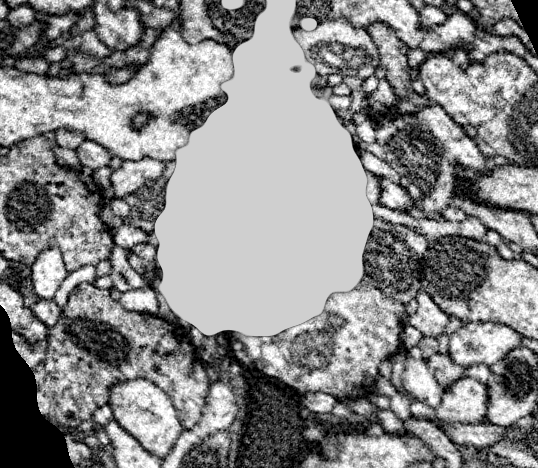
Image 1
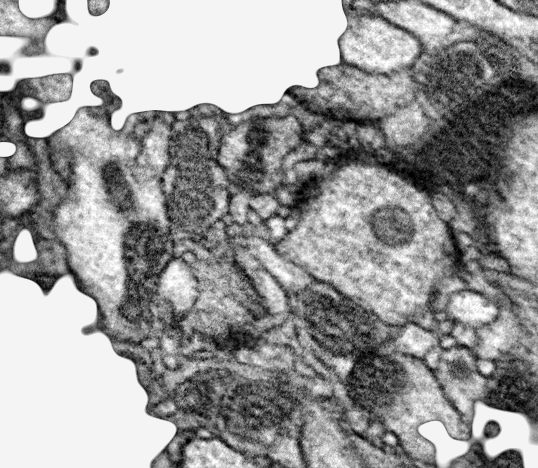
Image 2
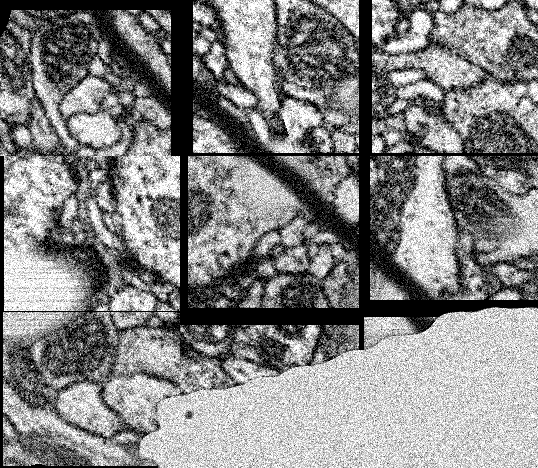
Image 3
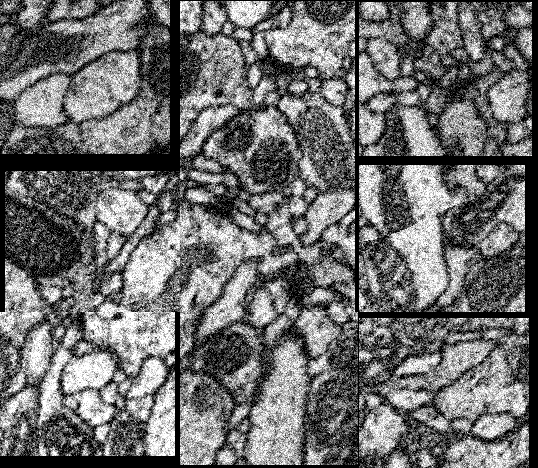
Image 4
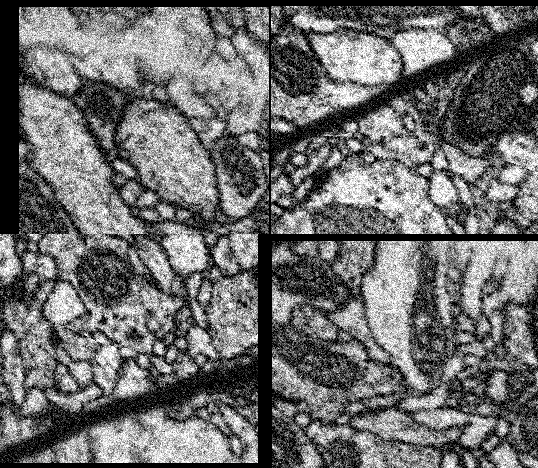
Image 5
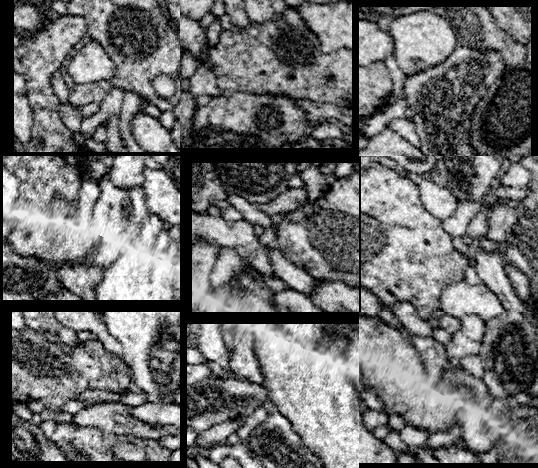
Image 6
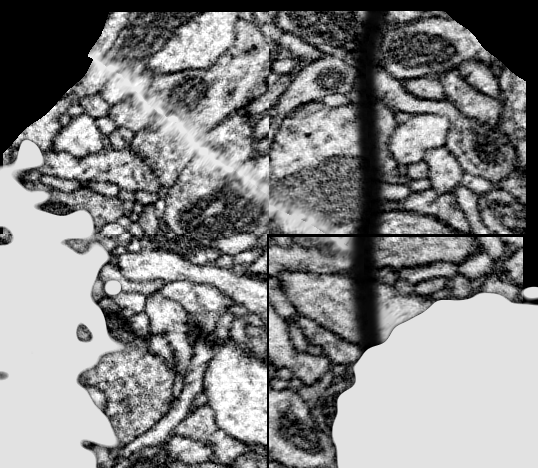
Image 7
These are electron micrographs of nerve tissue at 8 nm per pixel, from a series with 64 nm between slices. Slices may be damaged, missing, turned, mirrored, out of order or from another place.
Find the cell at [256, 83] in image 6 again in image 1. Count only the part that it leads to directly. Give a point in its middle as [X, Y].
[98, 343]

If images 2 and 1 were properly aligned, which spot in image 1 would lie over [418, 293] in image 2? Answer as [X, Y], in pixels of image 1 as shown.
[386, 342]

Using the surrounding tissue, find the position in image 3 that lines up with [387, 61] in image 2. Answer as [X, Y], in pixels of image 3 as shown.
[137, 381]

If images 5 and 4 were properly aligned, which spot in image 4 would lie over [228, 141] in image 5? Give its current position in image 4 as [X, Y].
[124, 427]

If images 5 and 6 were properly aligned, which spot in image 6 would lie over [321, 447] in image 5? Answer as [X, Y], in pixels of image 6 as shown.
[54, 443]

